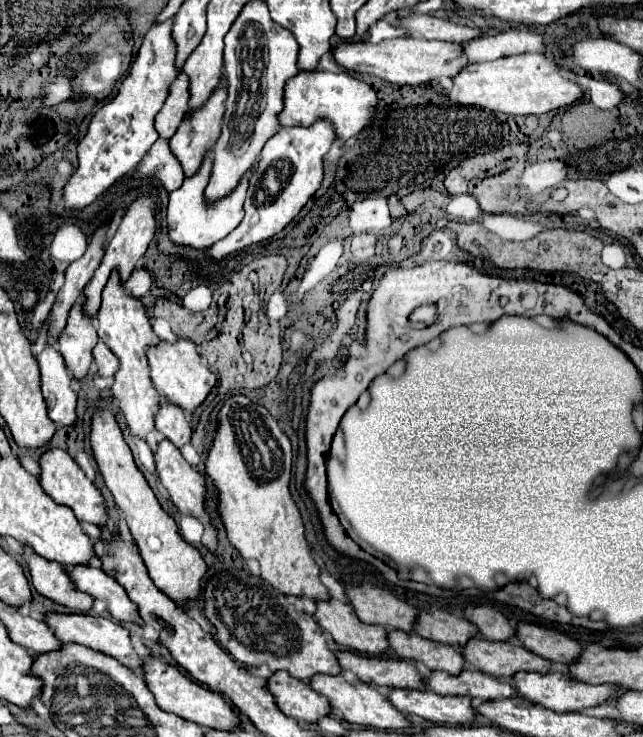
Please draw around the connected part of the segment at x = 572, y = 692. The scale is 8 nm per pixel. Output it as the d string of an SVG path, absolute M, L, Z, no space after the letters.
M516 672L512 676L512 684L516 686L516 694L520 698L526 698L528 702L536 702L548 710L556 712L576 712L582 708L590 708L596 704L602 704L604 700L614 698L618 686L592 686L584 682L576 682L568 678L564 672L548 672L548 674L536 674L536 672Z

